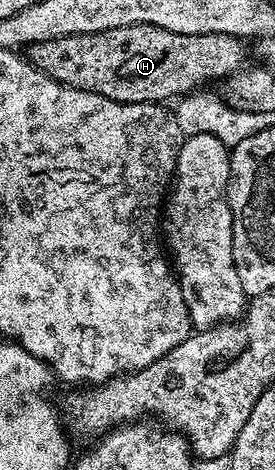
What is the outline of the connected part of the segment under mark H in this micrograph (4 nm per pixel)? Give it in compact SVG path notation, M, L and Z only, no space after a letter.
M132 24L124 28L108 28L108 32L92 32L91 34L77 34L76 36L60 36L56 40L44 40L36 42L29 47L28 58L33 62L34 67L40 72L44 72L52 80L56 80L62 86L71 86L77 90L84 92L92 92L104 96L113 102L131 102L132 104L140 104L141 102L157 102L159 104L169 103L169 98L175 100L181 99L183 96L190 96L195 93L205 82L221 83L230 77L231 74L237 74L239 70L247 65L246 50L243 39L233 38L227 34L185 34L184 32L168 32L168 28L160 28L159 26L149 26L148 24Z

